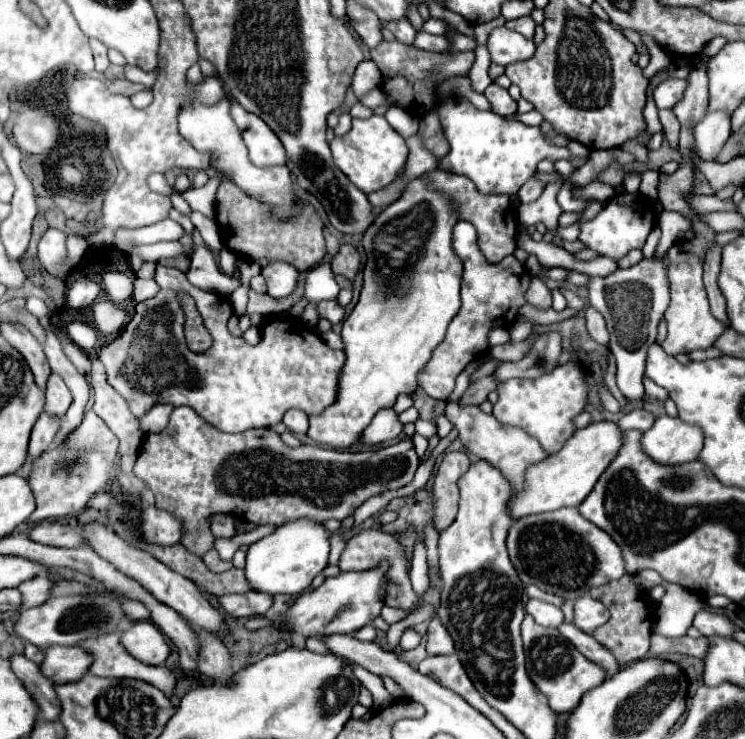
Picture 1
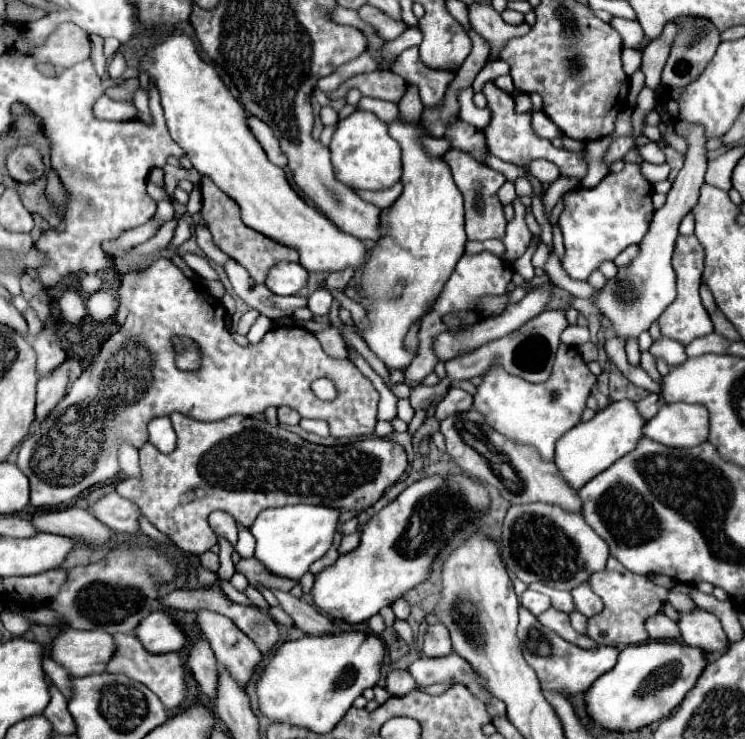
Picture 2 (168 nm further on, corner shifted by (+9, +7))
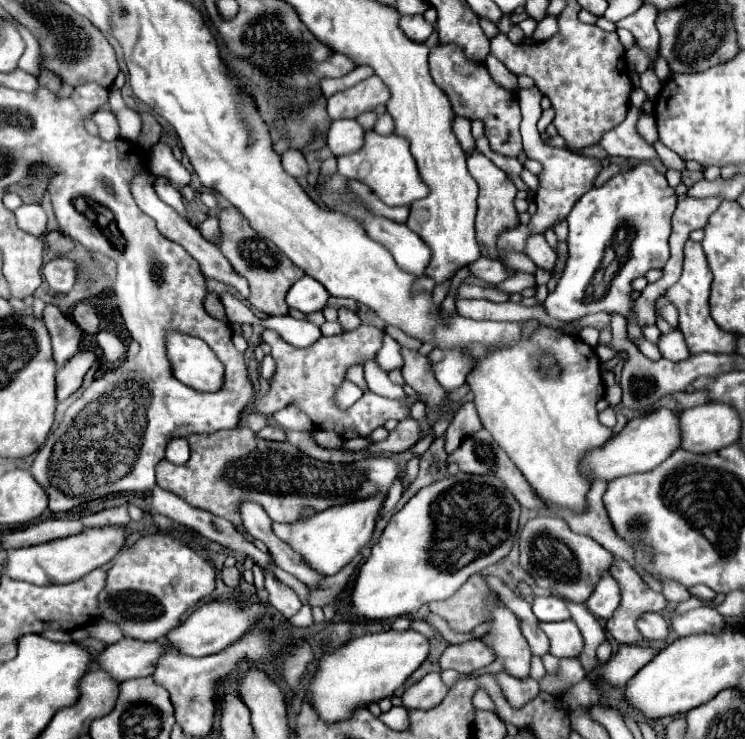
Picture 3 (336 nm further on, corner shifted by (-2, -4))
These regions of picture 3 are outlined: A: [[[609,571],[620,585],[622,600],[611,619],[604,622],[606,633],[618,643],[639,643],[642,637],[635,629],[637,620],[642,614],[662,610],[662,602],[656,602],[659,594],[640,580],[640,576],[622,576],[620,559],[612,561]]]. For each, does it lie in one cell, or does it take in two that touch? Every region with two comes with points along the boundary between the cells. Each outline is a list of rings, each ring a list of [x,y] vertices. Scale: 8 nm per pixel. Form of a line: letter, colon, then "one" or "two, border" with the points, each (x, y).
A: one

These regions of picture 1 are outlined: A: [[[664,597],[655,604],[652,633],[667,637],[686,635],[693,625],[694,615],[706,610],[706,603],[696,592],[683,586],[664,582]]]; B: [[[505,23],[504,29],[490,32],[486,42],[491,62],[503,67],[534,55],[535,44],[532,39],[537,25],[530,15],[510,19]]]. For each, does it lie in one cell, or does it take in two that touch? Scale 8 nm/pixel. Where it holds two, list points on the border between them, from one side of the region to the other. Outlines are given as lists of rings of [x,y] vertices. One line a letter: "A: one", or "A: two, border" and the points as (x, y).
A: one
B: two, border (503, 29), (513, 29), (531, 39)

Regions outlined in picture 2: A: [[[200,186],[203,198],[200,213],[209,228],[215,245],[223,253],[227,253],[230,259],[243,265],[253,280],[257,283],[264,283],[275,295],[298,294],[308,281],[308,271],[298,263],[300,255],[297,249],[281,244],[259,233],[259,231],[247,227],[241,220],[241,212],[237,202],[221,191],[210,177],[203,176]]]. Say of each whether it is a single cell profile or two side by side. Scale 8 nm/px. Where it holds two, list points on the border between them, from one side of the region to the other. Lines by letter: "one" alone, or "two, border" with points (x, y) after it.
A: two, border (297, 262), (278, 260), (265, 273), (264, 282)

